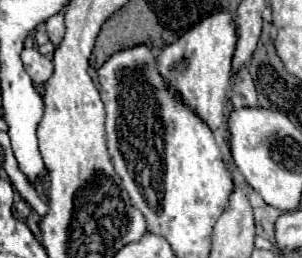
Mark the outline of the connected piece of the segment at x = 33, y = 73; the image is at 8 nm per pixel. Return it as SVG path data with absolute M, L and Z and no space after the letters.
M35 46L25 48L21 52L21 60L23 60L23 66L25 66L27 74L31 76L31 80L35 84L45 84L47 82L47 76L51 76L51 60L45 58L43 54L39 54L39 50Z

